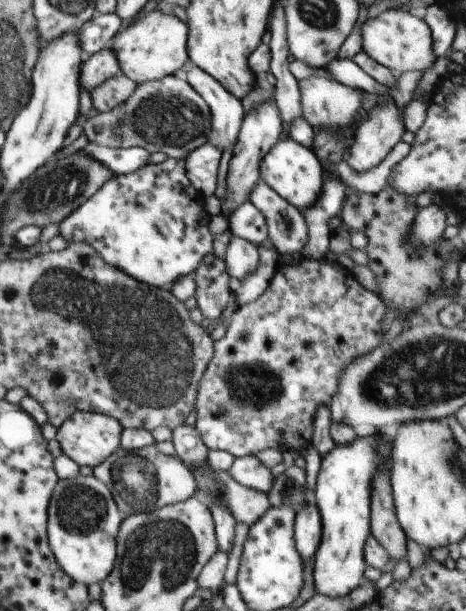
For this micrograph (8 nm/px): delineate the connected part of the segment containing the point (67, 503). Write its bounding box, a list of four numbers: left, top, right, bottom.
[47,474,125,587]

